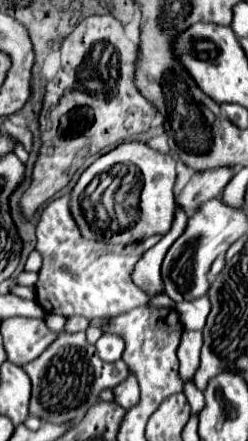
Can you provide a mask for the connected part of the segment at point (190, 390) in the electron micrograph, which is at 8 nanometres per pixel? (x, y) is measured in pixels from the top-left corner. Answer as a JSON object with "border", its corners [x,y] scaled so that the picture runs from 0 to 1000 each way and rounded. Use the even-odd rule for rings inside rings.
{"border":[[[774,862],[738,873],[738,891],[750,893],[750,902],[758,902],[766,921],[774,921],[774,939],[798,943],[806,930],[823,925],[823,893],[782,875]]]}

